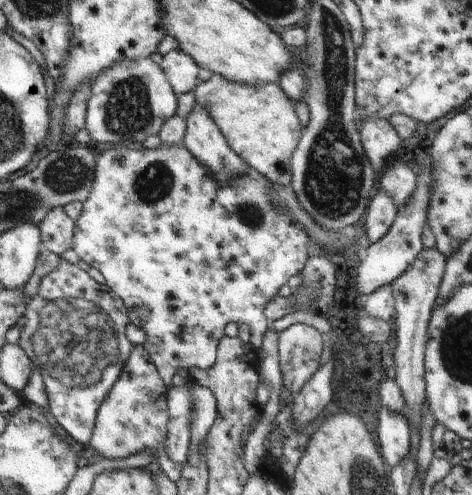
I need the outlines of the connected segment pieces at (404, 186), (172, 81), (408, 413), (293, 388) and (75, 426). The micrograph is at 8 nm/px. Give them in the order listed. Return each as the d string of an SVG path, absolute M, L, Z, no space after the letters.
M401 160L385 166L385 170L387 172L381 176L383 180L377 182L377 190L387 192L393 198L395 206L401 210L409 202L411 192L417 188L417 174Z
M173 50L163 54L159 68L165 72L169 86L177 96L181 96L183 92L193 92L195 86L199 84L197 72L201 66L195 64L195 60L187 56L183 50Z
M437 248L433 250L421 250L415 258L415 262L389 284L393 302L395 302L395 382L401 390L401 396L405 400L403 416L415 424L415 428L421 426L421 406L425 404L425 342L427 342L427 326L431 320L433 304L437 300L439 284L443 280L445 272L445 256Z
M291 324L279 332L277 362L283 378L283 388L293 396L319 370L319 354L323 334L313 326Z
M63 262L41 280L37 294L29 302L27 316L17 320L21 326L19 346L33 358L45 378L51 398L49 420L75 446L89 444L95 416L119 378L133 344L127 340L127 306L109 286L93 282L85 270Z

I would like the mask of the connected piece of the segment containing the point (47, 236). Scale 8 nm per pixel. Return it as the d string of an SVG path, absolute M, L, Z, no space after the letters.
M53 208L47 218L39 224L43 230L43 248L49 252L55 252L57 256L63 254L63 250L71 248L73 240L73 228L75 222L63 212L63 208Z

